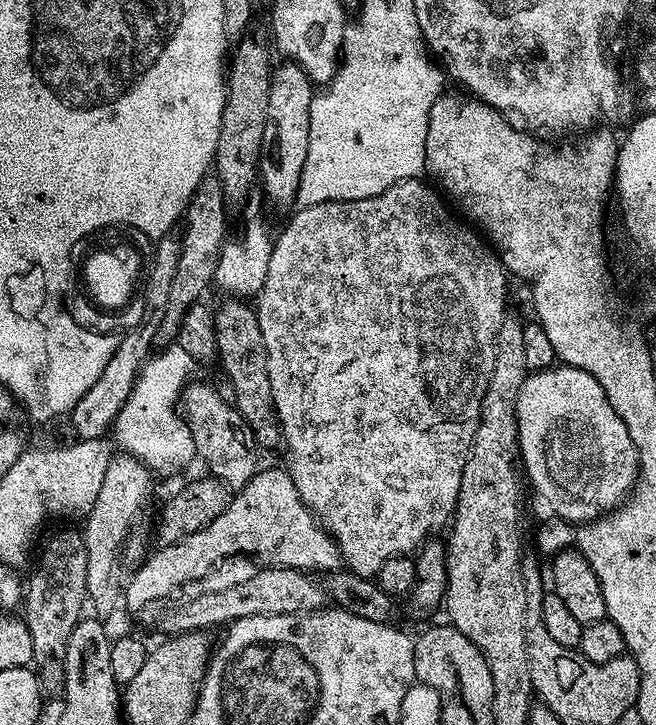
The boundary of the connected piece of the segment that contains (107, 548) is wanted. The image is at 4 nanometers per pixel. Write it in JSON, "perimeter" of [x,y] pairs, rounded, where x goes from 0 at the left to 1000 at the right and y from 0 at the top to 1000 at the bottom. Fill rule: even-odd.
{"perimeter":[[[195,625],[172,628],[162,648],[162,659],[140,698],[139,706],[128,714],[130,726],[125,727],[125,738],[131,748],[133,764],[133,803],[136,806],[134,823],[137,836],[143,839],[142,851],[152,859],[166,859],[165,855],[191,844],[186,811],[180,808],[177,794],[178,772],[183,757],[194,743],[201,717],[215,703],[229,681],[230,647],[221,644],[213,634]]]}

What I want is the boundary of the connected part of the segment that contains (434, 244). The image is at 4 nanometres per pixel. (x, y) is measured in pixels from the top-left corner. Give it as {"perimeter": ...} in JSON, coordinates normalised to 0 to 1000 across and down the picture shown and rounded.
{"perimeter":[[[637,246],[614,248],[570,273],[505,276],[447,291],[439,310],[419,327],[405,389],[387,419],[393,450],[399,450],[399,472],[405,472],[421,581],[427,585],[431,617],[439,617],[436,648],[445,655],[463,697],[512,746],[523,777],[543,794],[572,796],[588,770],[633,763],[655,737],[665,737],[688,719],[720,601],[732,585],[732,556],[747,527],[747,510],[753,510],[759,455],[771,434],[768,407],[777,381],[768,363],[706,302],[689,299],[675,276],[646,251]]]}

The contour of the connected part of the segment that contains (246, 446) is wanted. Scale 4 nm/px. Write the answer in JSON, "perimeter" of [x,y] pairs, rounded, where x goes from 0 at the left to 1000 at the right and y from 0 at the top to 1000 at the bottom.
{"perimeter":[[[288,527],[282,530],[277,542],[277,572],[280,583],[285,585],[290,599],[296,604],[296,615],[303,639],[311,639],[313,646],[329,661],[338,663],[351,676],[366,677],[378,668],[381,659],[393,648],[390,640],[390,623],[393,614],[381,588],[369,577],[369,571],[358,560],[358,556],[349,554],[329,535],[322,535],[317,530],[299,530]]]}

